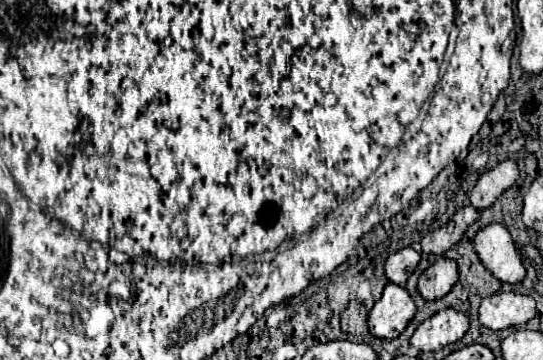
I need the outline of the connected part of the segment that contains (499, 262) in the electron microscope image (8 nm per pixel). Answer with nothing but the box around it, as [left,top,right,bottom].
[473,223,525,283]

